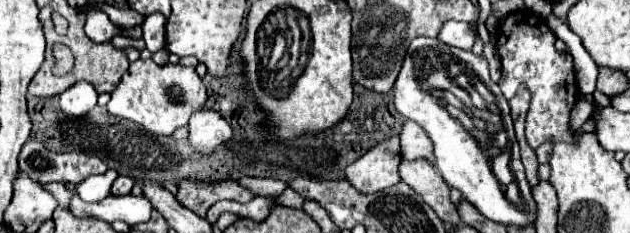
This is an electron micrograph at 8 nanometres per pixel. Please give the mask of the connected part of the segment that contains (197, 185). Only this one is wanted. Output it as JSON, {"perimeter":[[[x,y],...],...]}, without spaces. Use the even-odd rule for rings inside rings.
{"perimeter":[[[179,180],[177,182],[177,202],[189,208],[193,214],[203,216],[207,210],[219,200],[235,200],[235,202],[249,202],[253,200],[253,192],[241,188],[235,180],[221,180],[221,182],[203,182],[203,180]]]}

